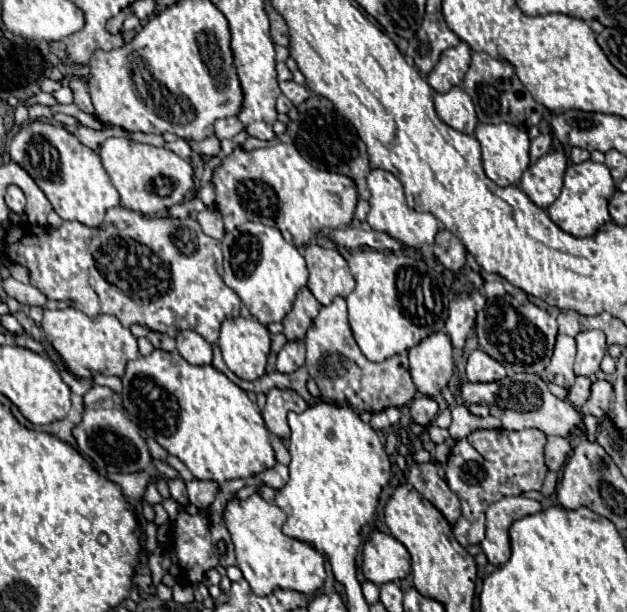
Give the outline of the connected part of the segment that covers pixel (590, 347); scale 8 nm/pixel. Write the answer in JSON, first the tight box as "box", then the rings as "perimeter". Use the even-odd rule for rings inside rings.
{"box":[574,330,606,376],"perimeter":[[[584,330],[576,336],[578,354],[574,372],[580,376],[592,376],[600,368],[600,360],[606,352],[606,338],[600,334],[600,330]]]}

